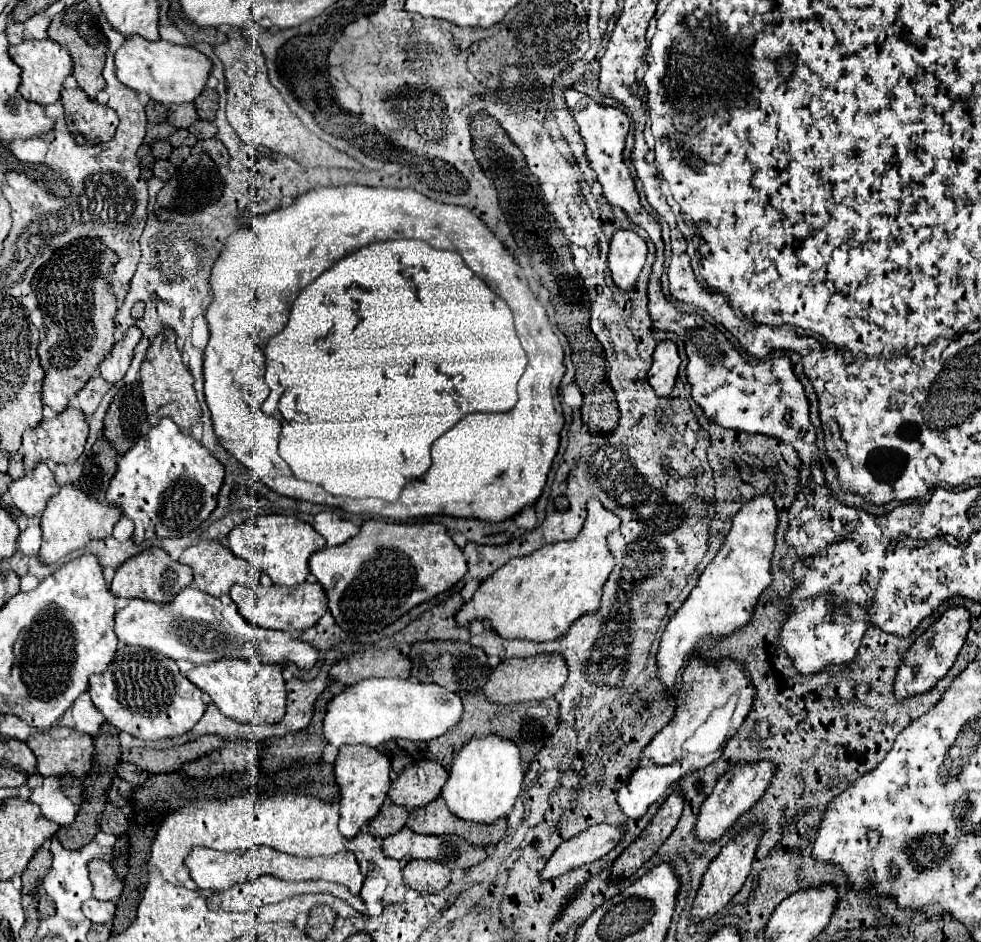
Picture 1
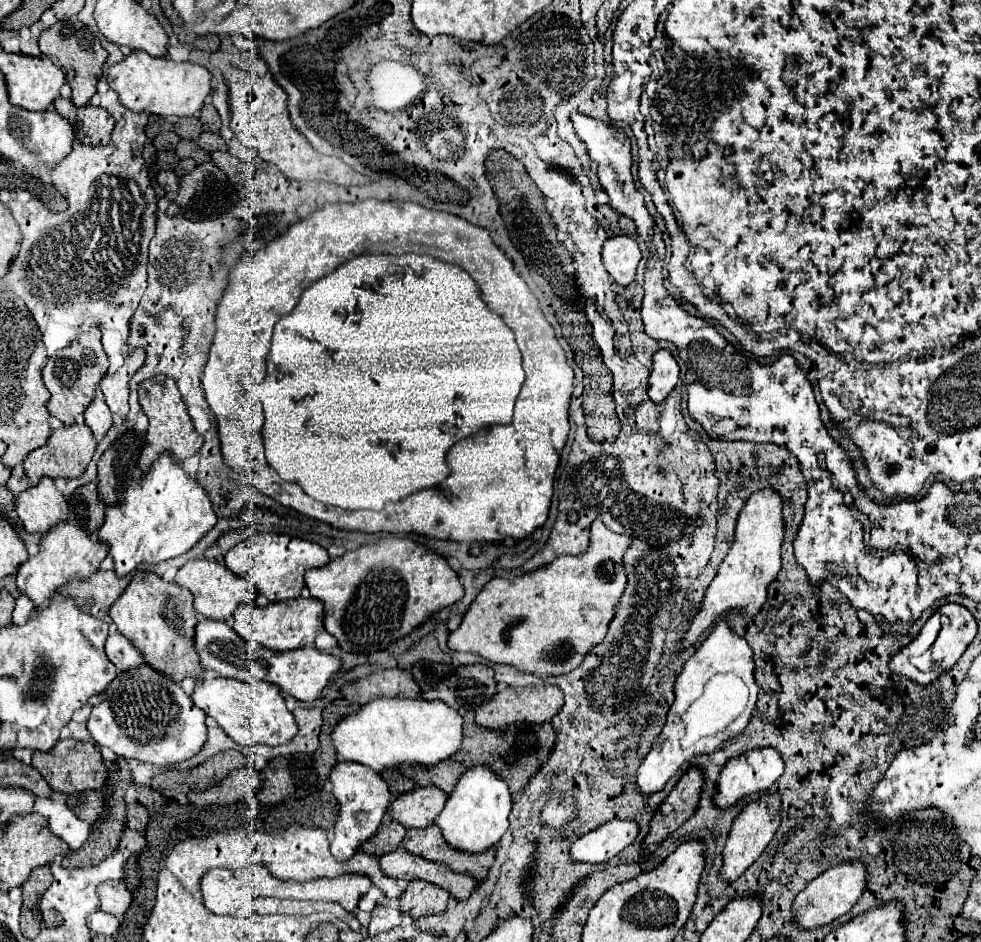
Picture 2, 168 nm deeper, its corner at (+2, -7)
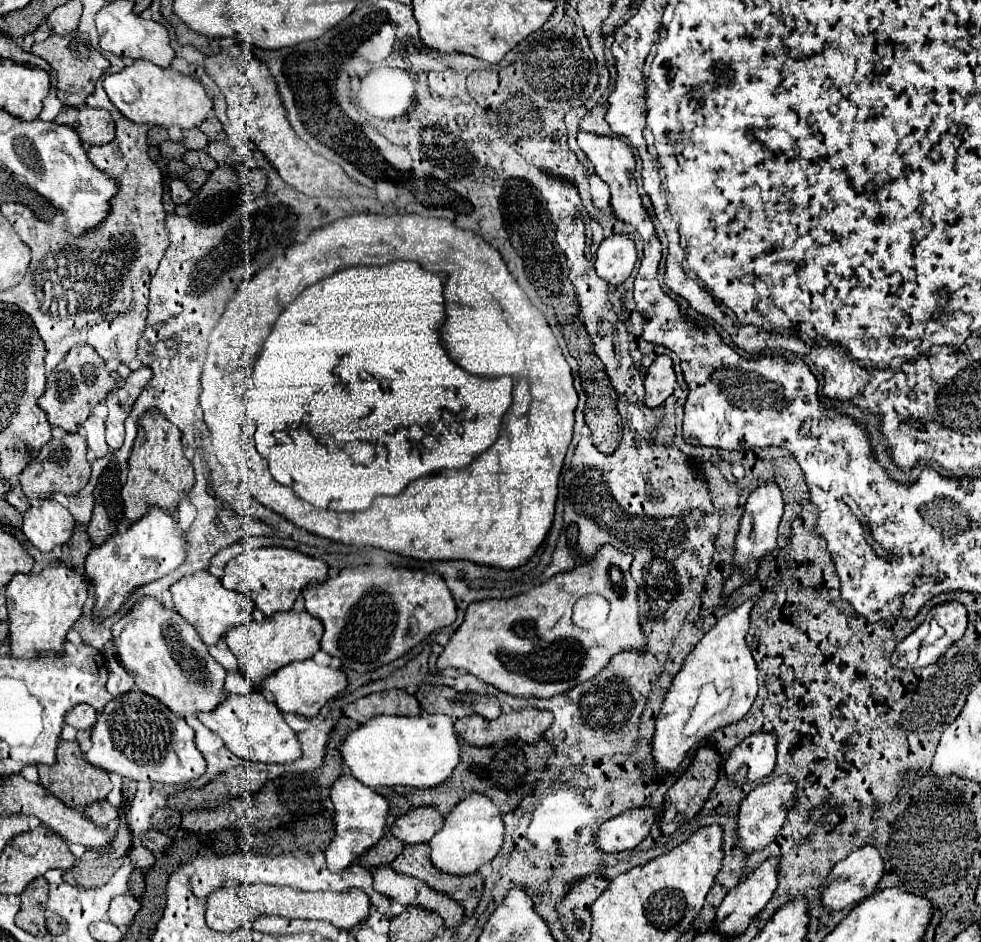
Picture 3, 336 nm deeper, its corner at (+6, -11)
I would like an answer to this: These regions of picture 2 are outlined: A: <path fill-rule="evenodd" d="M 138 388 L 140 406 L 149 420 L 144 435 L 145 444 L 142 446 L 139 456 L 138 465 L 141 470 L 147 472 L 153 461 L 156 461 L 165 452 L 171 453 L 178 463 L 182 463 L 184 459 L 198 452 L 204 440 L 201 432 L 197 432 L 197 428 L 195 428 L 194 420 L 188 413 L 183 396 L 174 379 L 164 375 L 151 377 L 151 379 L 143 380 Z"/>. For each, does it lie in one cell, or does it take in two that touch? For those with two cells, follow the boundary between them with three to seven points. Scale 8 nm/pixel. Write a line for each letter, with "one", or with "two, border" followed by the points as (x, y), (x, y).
A: one

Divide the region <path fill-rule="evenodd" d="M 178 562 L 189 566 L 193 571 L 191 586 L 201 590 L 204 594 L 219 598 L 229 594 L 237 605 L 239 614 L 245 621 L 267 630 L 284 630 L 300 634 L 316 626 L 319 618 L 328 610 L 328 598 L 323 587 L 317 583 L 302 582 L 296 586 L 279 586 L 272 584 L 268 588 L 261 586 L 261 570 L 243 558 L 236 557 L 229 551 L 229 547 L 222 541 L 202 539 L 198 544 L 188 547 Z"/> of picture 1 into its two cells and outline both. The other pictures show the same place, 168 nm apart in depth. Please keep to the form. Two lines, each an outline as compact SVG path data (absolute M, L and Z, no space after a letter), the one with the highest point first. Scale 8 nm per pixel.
M202 539L198 544L188 547L179 558L178 562L189 566L193 571L191 586L201 590L204 594L219 598L227 594L234 585L256 587L260 585L261 570L243 558L236 557L229 551L229 547L222 541L209 541Z
M302 582L296 586L279 586L272 584L268 588L257 585L247 587L234 585L228 592L231 600L237 605L239 614L245 621L267 630L284 630L300 634L313 626L316 626L319 618L328 610L328 598L323 587L317 583Z

